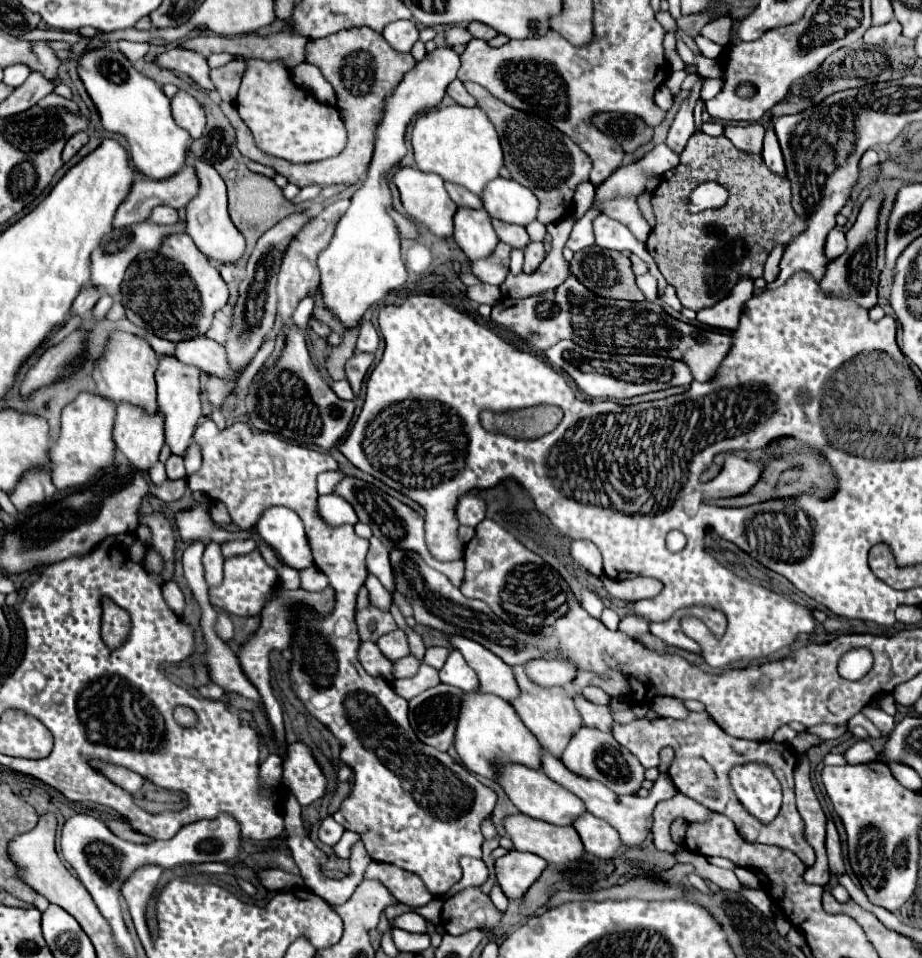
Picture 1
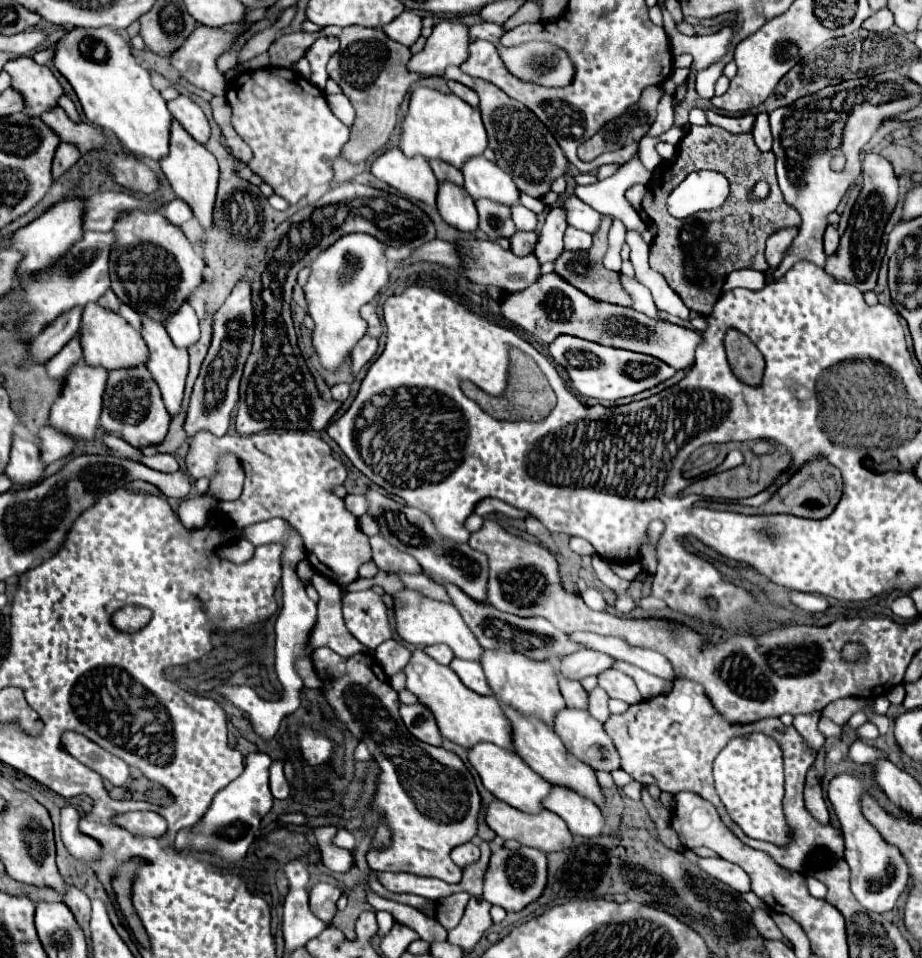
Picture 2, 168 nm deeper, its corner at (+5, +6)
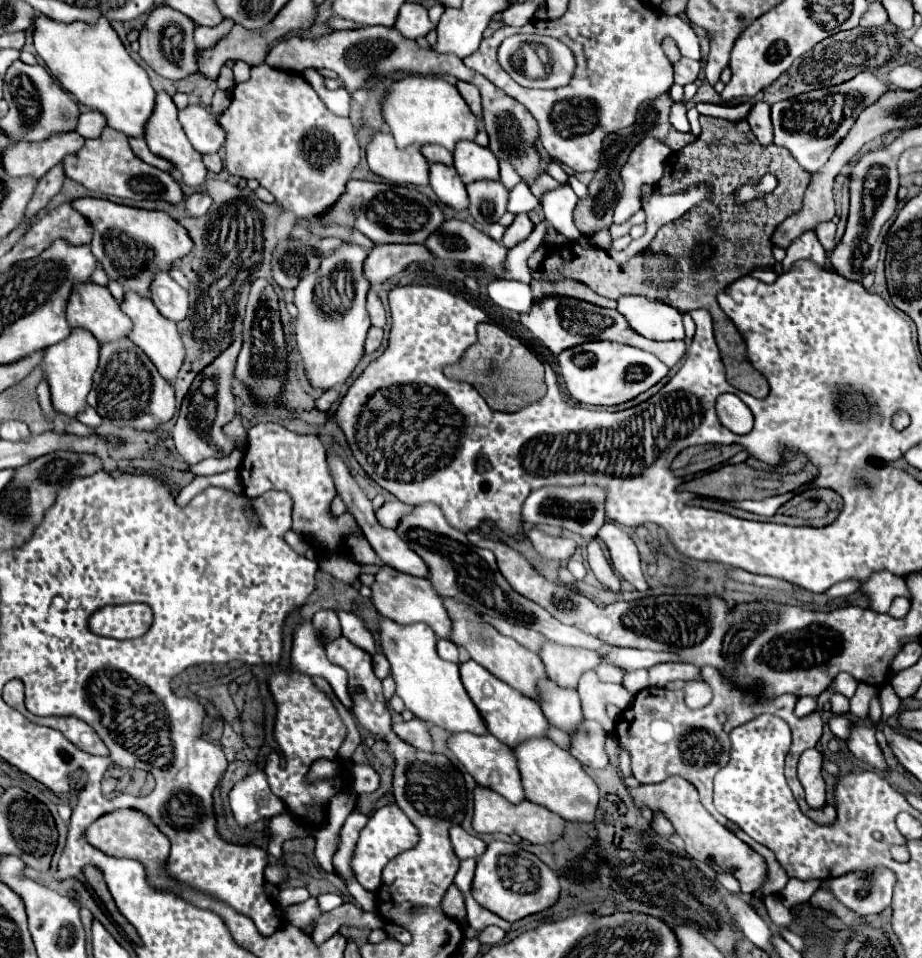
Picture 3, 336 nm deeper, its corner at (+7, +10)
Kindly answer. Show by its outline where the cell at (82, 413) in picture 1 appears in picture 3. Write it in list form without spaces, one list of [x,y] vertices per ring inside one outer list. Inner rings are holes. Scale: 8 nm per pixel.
[[[72,329],[70,337],[60,341],[58,345],[52,345],[44,349],[42,357],[42,371],[44,379],[48,381],[52,405],[58,413],[64,413],[68,417],[74,417],[76,413],[84,411],[86,407],[86,395],[92,389],[92,375],[98,367],[98,341],[88,333],[88,329]]]

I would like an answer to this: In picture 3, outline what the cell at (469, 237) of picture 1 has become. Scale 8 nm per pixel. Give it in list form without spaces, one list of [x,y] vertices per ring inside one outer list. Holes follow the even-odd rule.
[[[430,163],[430,187],[446,205],[450,205],[454,209],[466,209],[468,207],[466,187],[460,181],[454,167]]]

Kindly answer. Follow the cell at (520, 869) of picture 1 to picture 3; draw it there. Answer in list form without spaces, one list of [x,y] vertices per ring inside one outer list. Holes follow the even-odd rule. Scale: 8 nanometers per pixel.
[[[492,841],[478,859],[472,881],[472,897],[484,909],[514,923],[552,907],[560,897],[560,883],[554,871],[546,867],[536,855],[520,849],[514,843]]]

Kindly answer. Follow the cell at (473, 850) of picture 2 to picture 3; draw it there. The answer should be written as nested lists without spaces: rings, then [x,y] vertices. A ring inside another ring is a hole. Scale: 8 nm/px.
[[[456,825],[456,827],[450,829],[450,841],[452,841],[452,847],[454,847],[454,851],[456,851],[456,855],[460,859],[468,859],[468,857],[476,859],[486,849],[486,843],[480,837],[470,835],[460,825]]]

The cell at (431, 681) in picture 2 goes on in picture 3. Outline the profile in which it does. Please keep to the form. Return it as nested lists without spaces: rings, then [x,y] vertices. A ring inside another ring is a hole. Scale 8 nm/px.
[[[386,617],[378,621],[380,633],[380,651],[386,655],[392,667],[392,677],[396,681],[396,695],[404,701],[406,709],[414,713],[414,717],[438,725],[450,733],[476,733],[484,735],[484,721],[470,701],[458,673],[456,663],[448,663],[438,657],[436,643],[438,637],[428,629],[428,625],[394,625]]]

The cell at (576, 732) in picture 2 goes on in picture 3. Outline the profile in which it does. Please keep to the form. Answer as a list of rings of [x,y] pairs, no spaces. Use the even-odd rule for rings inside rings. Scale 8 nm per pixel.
[[[548,677],[540,681],[540,701],[538,703],[548,723],[570,735],[576,733],[576,727],[584,719],[576,689],[560,689]]]

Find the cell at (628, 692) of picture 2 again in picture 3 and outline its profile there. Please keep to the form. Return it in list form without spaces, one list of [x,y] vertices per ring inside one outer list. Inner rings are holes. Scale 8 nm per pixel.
[[[646,669],[630,671],[630,673],[626,673],[626,677],[624,677],[624,687],[626,687],[632,695],[636,695],[640,689],[644,689],[644,687],[648,687],[648,685],[650,685],[650,681],[648,681],[648,671],[646,671]]]

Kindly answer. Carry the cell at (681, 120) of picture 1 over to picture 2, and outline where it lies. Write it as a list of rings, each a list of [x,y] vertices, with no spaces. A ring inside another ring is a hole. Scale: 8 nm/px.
[[[666,9],[662,13],[664,13],[664,29],[672,43],[672,53],[690,53],[694,57],[690,75],[698,75],[702,69],[718,63],[722,57],[728,55],[732,37],[736,35],[736,25],[722,27],[718,33],[712,33],[712,35],[688,37],[678,31],[676,23],[672,21],[672,17]]]

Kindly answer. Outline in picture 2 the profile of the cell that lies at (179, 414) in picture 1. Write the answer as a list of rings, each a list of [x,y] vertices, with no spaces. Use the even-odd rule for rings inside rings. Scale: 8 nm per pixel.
[[[148,317],[142,319],[140,333],[150,349],[150,361],[146,367],[160,387],[170,417],[176,417],[182,409],[184,399],[184,383],[188,375],[188,351],[178,349],[170,341],[164,325],[158,325],[158,321],[150,321]]]

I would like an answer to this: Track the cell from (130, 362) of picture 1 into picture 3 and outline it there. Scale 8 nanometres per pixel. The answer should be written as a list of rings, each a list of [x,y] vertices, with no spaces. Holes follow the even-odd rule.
[[[94,281],[76,285],[68,299],[68,323],[70,327],[88,329],[100,343],[126,337],[132,329],[132,321],[122,313],[110,291]]]

